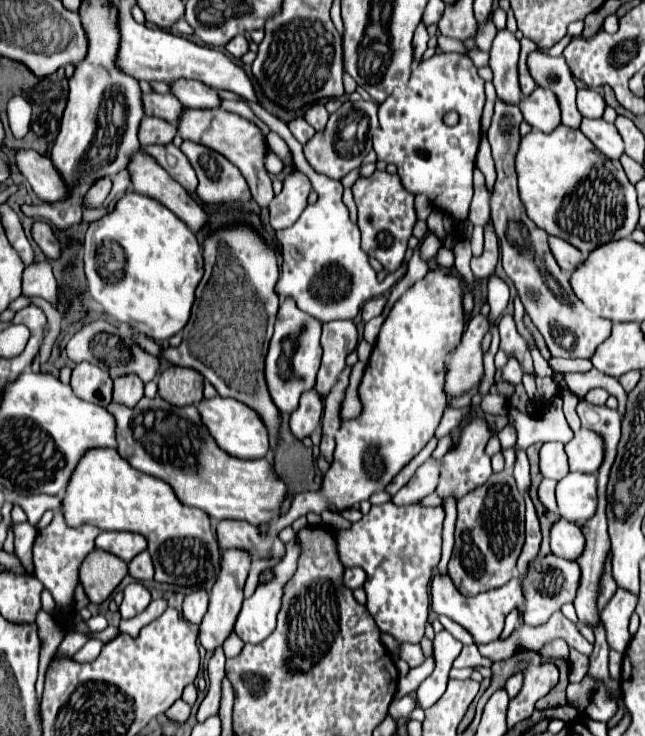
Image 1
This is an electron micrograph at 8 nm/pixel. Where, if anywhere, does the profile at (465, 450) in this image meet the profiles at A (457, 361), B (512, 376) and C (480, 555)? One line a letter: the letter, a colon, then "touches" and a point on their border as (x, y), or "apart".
A: apart
B: apart
C: touches (477, 486)

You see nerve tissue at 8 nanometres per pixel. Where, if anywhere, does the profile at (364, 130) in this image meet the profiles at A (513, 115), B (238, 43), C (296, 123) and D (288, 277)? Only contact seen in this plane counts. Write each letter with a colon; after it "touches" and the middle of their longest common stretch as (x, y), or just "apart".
A: apart
B: apart
C: touches (311, 138)
D: touches (314, 168)

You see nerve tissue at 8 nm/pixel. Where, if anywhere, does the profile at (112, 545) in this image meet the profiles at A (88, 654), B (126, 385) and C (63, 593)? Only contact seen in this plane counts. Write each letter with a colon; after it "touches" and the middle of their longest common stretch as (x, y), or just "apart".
A: apart
B: apart
C: touches (94, 540)

